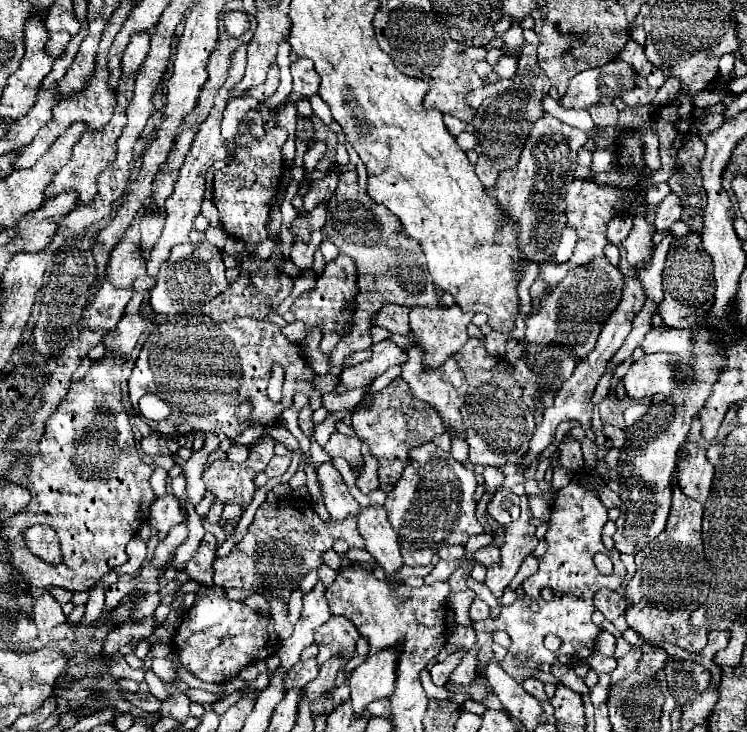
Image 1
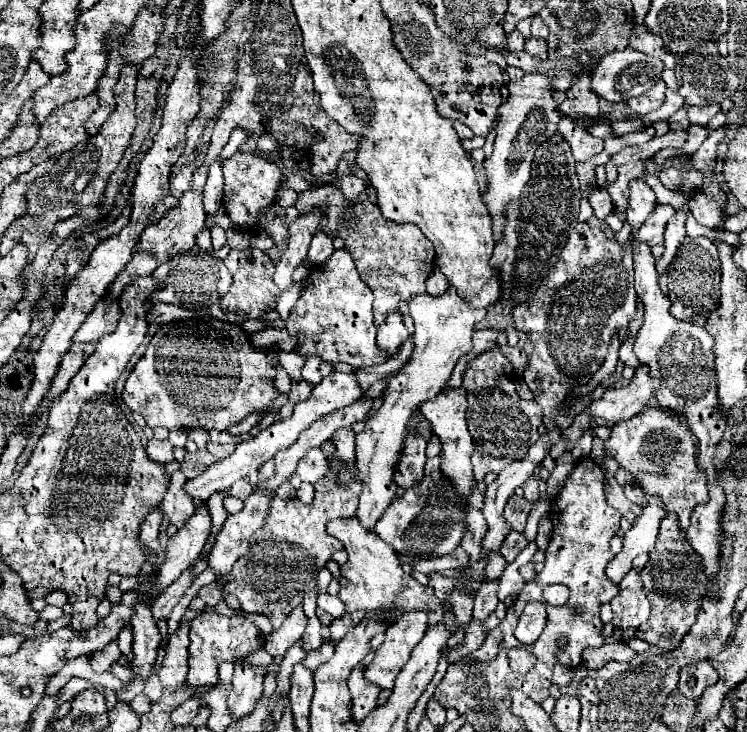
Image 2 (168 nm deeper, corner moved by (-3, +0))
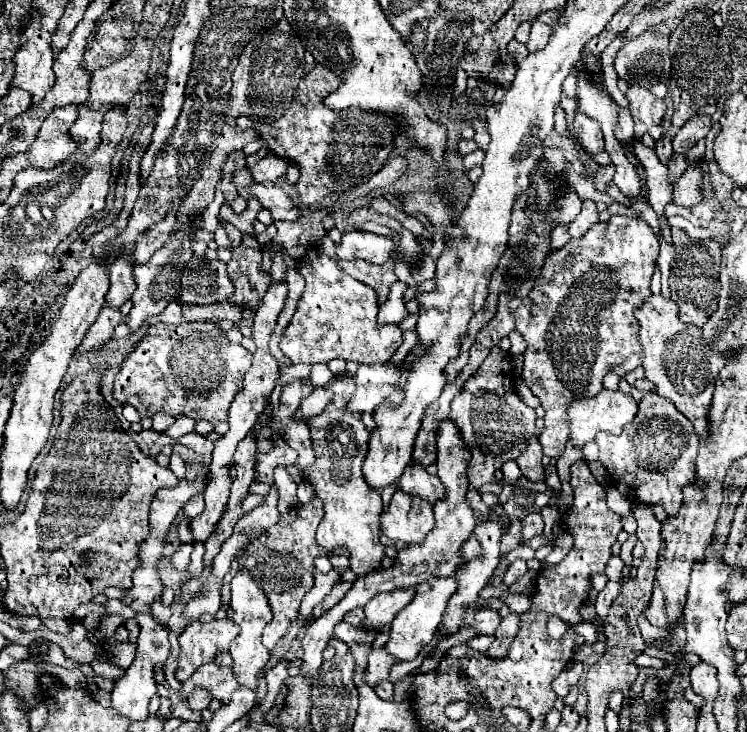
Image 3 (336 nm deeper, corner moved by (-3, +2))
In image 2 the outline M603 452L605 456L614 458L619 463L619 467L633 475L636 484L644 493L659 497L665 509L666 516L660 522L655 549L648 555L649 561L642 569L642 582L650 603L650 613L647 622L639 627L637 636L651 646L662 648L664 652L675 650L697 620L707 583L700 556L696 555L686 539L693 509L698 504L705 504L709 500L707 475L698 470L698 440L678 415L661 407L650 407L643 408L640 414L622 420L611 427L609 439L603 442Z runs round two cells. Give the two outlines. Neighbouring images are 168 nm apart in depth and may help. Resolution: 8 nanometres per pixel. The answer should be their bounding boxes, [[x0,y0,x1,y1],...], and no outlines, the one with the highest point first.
[[603,408,709,531],[637,512,707,652]]

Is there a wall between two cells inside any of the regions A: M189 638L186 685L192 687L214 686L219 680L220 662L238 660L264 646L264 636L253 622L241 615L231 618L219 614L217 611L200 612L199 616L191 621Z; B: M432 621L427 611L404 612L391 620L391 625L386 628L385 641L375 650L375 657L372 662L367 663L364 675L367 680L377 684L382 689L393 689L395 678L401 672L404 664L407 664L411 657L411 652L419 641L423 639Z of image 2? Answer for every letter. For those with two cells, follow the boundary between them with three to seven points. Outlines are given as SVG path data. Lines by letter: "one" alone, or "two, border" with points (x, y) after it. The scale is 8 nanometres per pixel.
A: one
B: one

